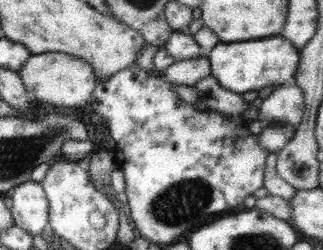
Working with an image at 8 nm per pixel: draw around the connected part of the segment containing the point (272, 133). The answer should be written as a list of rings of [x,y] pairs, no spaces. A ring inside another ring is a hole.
[[[296,83],[275,86],[273,93],[267,97],[259,108],[258,121],[261,123],[261,134],[257,135],[259,145],[271,153],[278,153],[294,136],[300,127],[304,114],[303,90]]]

